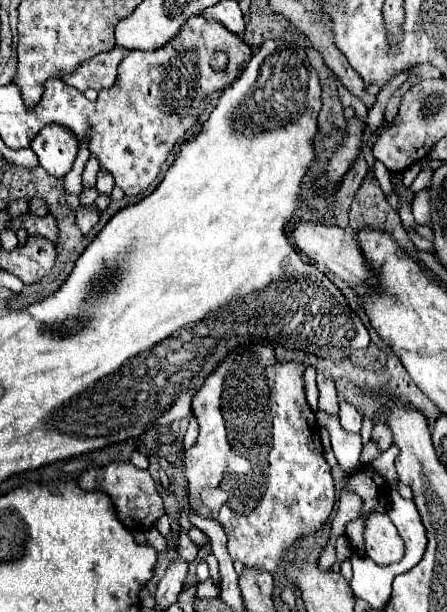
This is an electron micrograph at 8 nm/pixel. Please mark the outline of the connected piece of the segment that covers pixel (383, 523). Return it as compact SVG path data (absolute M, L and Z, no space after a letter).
M369 513L365 519L365 553L377 565L397 563L403 557L403 541L387 513Z

